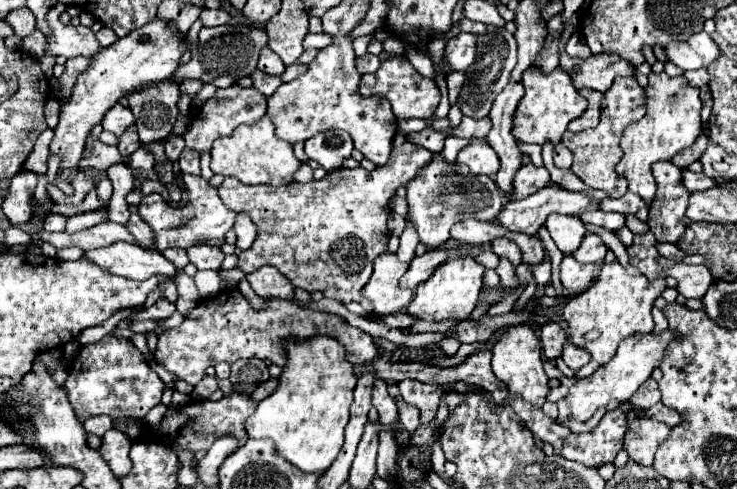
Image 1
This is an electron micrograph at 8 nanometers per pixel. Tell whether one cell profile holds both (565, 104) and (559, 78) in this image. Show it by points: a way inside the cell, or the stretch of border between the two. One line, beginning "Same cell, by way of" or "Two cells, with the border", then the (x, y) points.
Same cell, by way of (563, 104)

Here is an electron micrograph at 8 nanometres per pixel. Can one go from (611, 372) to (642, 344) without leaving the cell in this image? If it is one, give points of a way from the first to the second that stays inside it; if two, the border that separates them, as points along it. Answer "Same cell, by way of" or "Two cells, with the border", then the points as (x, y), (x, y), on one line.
Same cell, by way of (628, 357)

